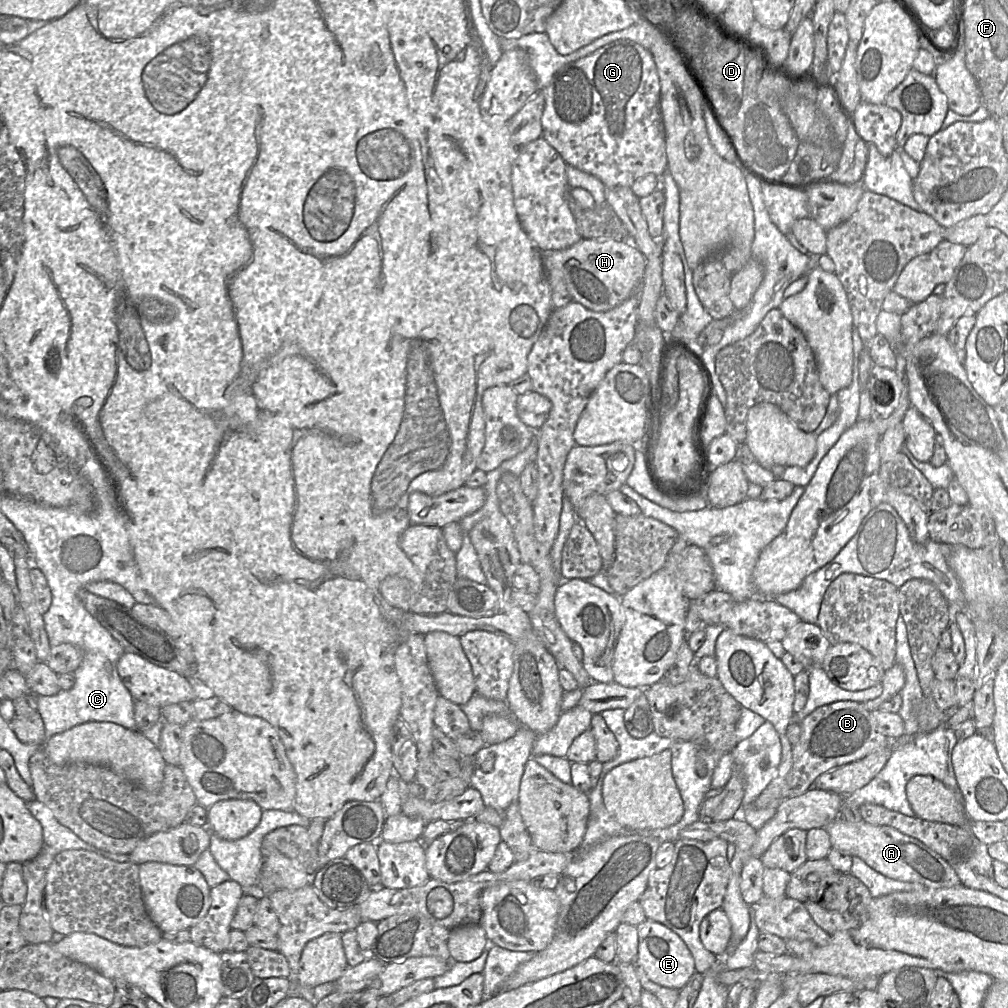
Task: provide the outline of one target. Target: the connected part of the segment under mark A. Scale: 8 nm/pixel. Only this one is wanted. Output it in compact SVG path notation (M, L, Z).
M841 816L826 828L832 848L859 857L882 875L901 882L913 882L928 888L950 888L961 885L952 865L921 841L889 826L875 826L863 820L848 822Z

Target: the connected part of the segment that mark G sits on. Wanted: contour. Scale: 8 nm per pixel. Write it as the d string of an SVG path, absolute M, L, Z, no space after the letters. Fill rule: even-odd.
M627 39L613 41L586 57L564 65L553 76L549 85L539 91L542 92L545 99L542 136L559 153L566 165L595 176L605 187L631 187L635 181L648 174L660 177L668 169L665 132L660 107L659 76L652 54L643 46Z

